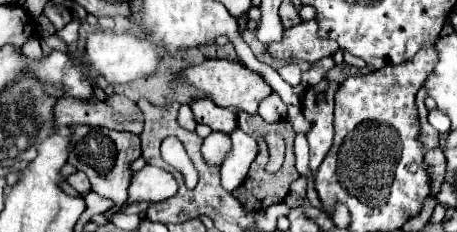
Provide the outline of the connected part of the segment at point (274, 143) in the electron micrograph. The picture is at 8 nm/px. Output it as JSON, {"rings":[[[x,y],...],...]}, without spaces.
{"rings":[[[268,134],[266,136],[266,144],[268,144],[270,157],[265,169],[270,173],[274,173],[283,164],[285,158],[285,142],[279,134]]]}

